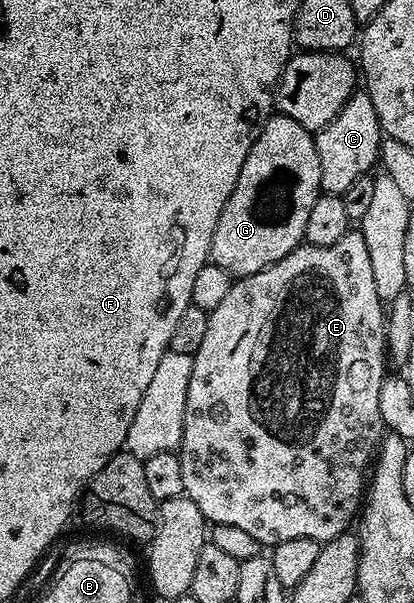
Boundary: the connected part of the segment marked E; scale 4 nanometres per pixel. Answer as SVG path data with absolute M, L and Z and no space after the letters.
M350 230L343 238L339 238L339 242L335 242L335 246L311 246L302 242L298 248L291 250L291 254L287 254L287 258L279 258L279 262L275 262L250 276L234 279L231 290L227 290L227 298L223 298L223 302L219 302L219 306L215 306L215 310L211 310L208 314L207 335L204 336L202 344L199 345L199 350L193 355L191 382L187 382L187 406L183 414L183 438L179 449L181 465L183 466L184 495L188 496L191 502L195 502L195 506L199 506L199 510L210 525L222 524L223 526L241 528L245 533L251 534L251 538L255 538L262 546L291 542L291 538L311 538L312 540L328 542L334 540L339 534L350 531L351 525L349 523L352 520L354 523L358 519L359 509L363 504L363 493L367 488L367 473L374 463L378 447L383 439L383 425L379 414L379 390L387 375L387 369L385 369L385 364L387 365L387 349L385 347L387 312L383 307L383 301L377 296L375 290L375 274L371 274L371 254L367 254L367 242L363 242L363 234L359 230Z

